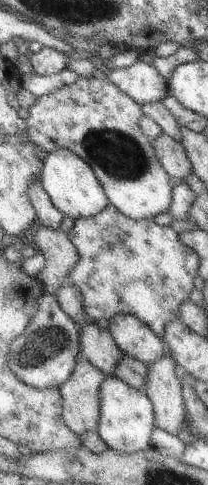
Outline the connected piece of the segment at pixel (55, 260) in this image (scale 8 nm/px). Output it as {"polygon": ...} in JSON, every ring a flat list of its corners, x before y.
{"polygon":[[47,226,39,227,30,244,46,258,45,268,37,279,44,292,55,295,57,290,67,283,69,272,79,260,77,249,68,233,61,229,51,230]]}

